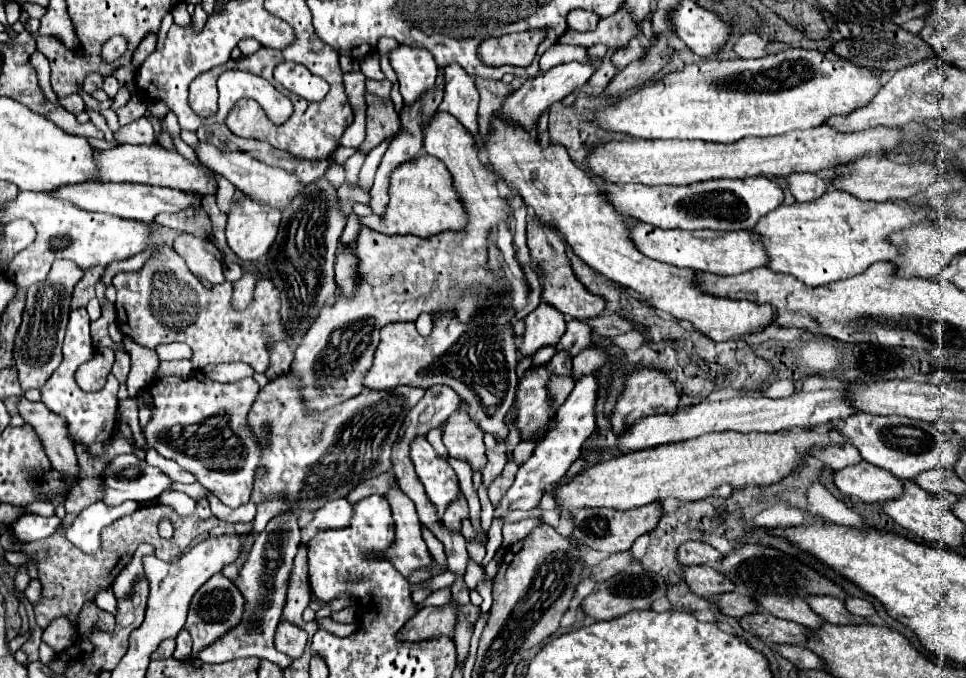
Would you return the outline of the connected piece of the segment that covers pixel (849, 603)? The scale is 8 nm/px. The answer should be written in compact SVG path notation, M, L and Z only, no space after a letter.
M847 598L845 600L845 608L851 610L851 614L863 616L863 618L871 618L871 616L877 614L873 604L869 600L865 600L865 598Z

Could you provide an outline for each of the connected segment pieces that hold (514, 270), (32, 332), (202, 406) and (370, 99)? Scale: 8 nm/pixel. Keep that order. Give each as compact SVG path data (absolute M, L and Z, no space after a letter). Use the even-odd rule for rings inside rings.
M501 224L501 226L499 226L499 230L497 230L497 246L499 246L499 250L501 250L501 254L503 254L505 262L507 262L509 270L511 270L511 274L513 274L515 278L523 280L523 270L521 270L519 262L515 260L513 234L511 234L511 230L509 230L509 226L507 226L507 224Z
M55 260L55 264L49 270L47 280L43 284L33 284L27 288L27 304L23 310L23 322L15 336L15 348L13 348L13 360L19 374L19 382L23 392L31 388L41 388L49 376L55 372L55 368L61 364L61 344L63 334L67 328L69 312L71 312L71 294L75 284L83 278L83 270L69 260Z
M201 372L181 380L179 376L157 378L149 384L151 420L143 428L143 450L157 450L163 458L175 460L193 472L201 486L211 490L225 506L239 508L249 502L259 460L259 444L247 428L247 408L251 408L259 386L253 378L221 384Z
M367 92L365 104L367 104L367 132L363 144L359 146L359 152L363 154L371 152L385 140L393 140L401 130L401 120L393 108L391 98L379 98Z

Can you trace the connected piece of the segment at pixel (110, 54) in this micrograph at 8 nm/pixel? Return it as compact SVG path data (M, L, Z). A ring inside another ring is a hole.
M113 36L105 46L103 46L103 58L107 62L113 62L117 58L123 56L123 52L127 50L127 42L121 36Z

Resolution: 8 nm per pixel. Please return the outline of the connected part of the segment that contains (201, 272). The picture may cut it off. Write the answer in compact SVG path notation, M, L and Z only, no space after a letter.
M179 234L175 240L175 250L179 256L183 256L187 268L193 274L209 280L211 284L225 282L223 256L207 238L197 238L193 234Z

